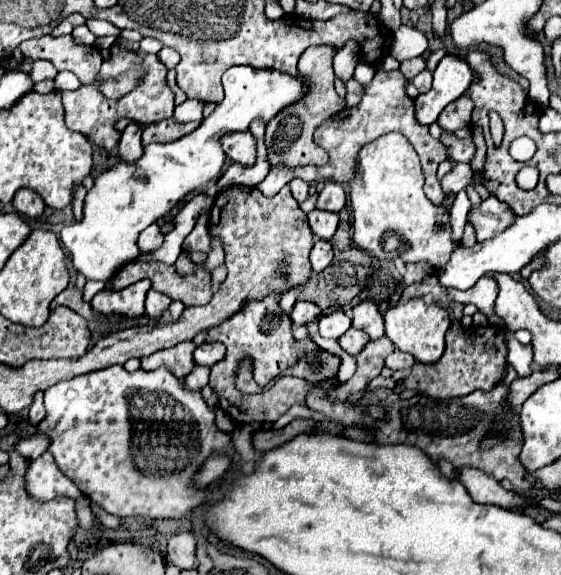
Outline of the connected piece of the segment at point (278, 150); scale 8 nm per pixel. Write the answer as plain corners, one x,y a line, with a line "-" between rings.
308,47
302,53
302,57
298,61
298,73
306,81
308,91
304,93
302,99
298,99
296,103
282,109
268,123
268,127
266,127
266,147
268,147
270,165
286,163
290,167
298,167
298,165
306,165
306,163
324,165
328,161
328,153
314,145
312,133
314,133
314,127
318,127
318,123
322,123
322,119
328,119
340,109
346,108
346,99
338,97
338,93
335,91
334,80
336,75
332,71
332,55
334,55
332,47

